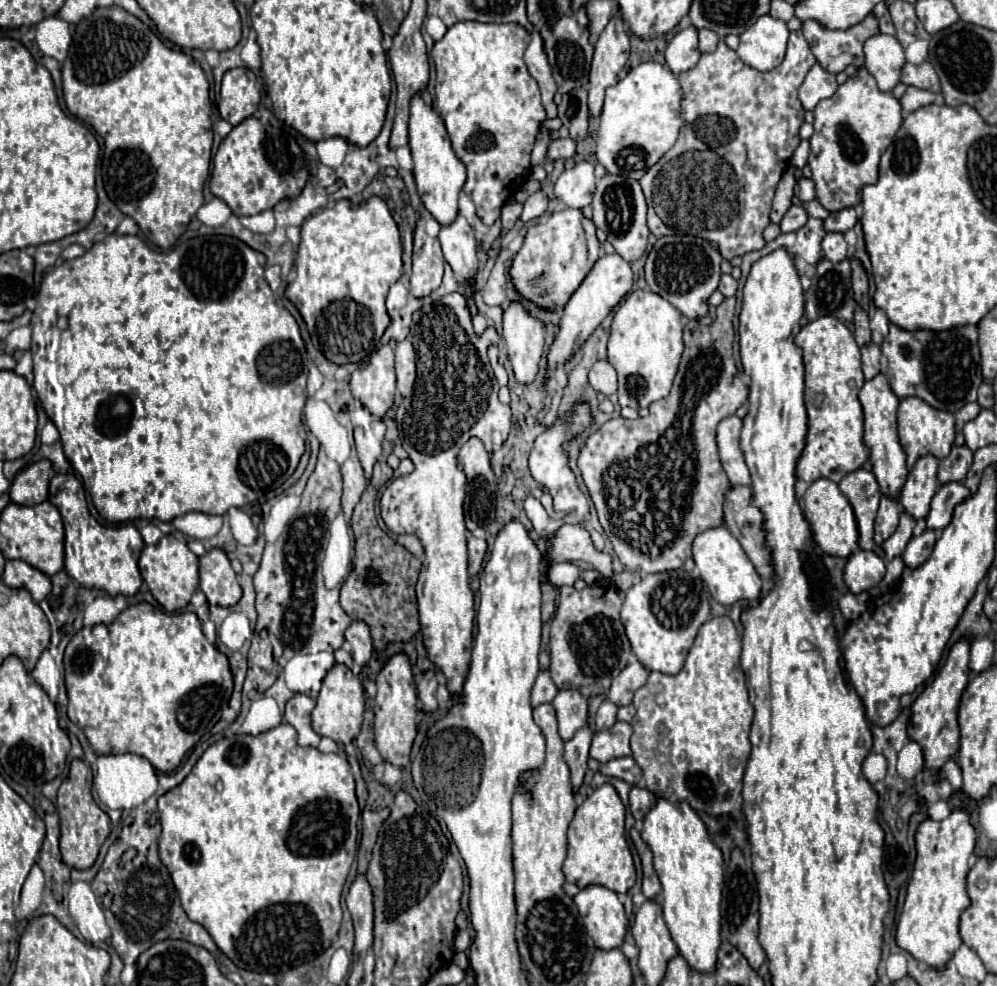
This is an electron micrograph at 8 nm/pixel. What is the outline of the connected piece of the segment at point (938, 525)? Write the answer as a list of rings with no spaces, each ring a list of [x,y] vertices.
[[[963,482],[943,484],[931,502],[931,512],[927,516],[927,528],[943,530],[945,526],[949,526],[949,522],[953,518],[953,508],[957,504],[965,502],[969,496],[971,496],[971,492]]]

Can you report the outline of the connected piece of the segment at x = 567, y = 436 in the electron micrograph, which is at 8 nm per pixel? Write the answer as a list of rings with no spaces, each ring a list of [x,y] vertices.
[[[575,404],[573,406],[573,416],[569,418],[569,426],[563,426],[563,422],[557,422],[551,430],[547,430],[545,434],[541,434],[537,440],[535,440],[535,446],[531,450],[531,456],[529,456],[529,470],[531,470],[531,476],[543,484],[549,494],[553,496],[553,506],[555,506],[555,512],[561,514],[559,520],[553,520],[549,524],[549,528],[545,530],[547,536],[553,536],[553,532],[561,526],[561,524],[579,524],[579,522],[585,522],[587,520],[587,514],[589,514],[589,502],[587,498],[583,496],[583,492],[577,488],[575,484],[575,474],[569,470],[567,466],[567,456],[565,456],[565,450],[563,446],[579,432],[583,432],[589,424],[591,424],[591,416],[589,416],[589,406],[587,404]]]

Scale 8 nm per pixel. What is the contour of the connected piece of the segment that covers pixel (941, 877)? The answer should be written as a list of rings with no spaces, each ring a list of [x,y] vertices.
[[[955,810],[943,822],[925,820],[917,828],[915,844],[917,860],[909,880],[905,906],[897,922],[897,946],[933,970],[945,970],[947,962],[961,948],[959,916],[971,904],[965,880],[969,856],[975,848],[975,830],[969,824],[969,816],[963,810]]]

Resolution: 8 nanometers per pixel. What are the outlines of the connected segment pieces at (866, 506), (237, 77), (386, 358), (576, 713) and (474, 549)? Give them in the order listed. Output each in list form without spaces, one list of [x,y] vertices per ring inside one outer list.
[[[863,468],[853,470],[839,482],[839,488],[853,506],[857,526],[859,526],[859,548],[873,550],[875,548],[873,526],[881,500],[881,488],[875,480],[875,474]]]
[[[233,68],[223,76],[223,110],[219,102],[219,114],[231,126],[237,126],[245,118],[253,116],[259,108],[259,86],[257,78],[249,68]]]
[[[389,344],[381,346],[359,372],[351,374],[351,392],[375,416],[385,416],[393,406],[395,370]]]
[[[559,690],[553,700],[559,720],[561,740],[567,742],[587,724],[587,700],[573,690]]]
[[[469,540],[469,572],[471,572],[471,576],[475,576],[481,570],[485,552],[487,552],[485,540]]]

